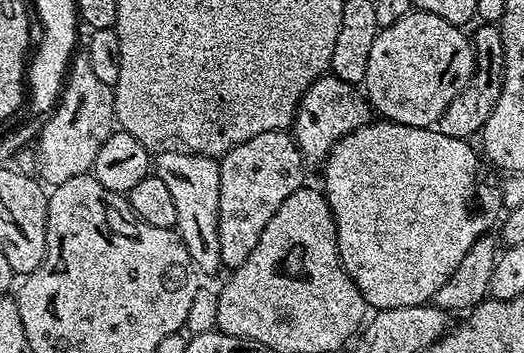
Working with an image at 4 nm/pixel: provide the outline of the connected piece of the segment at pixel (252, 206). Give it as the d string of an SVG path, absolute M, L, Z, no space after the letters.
M287 131L257 133L249 141L241 141L219 159L221 173L221 205L219 206L219 236L223 267L239 267L253 253L265 225L273 213L281 209L285 197L304 186L305 160L294 138Z

